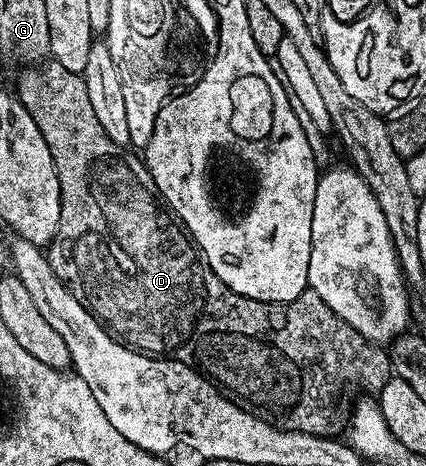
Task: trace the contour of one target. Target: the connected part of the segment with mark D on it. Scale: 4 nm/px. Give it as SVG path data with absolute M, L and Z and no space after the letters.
M54 60L44 61L38 68L20 69L19 72L17 97L33 116L37 128L41 128L41 136L45 136L45 144L49 144L49 152L55 156L55 171L61 188L61 224L57 228L57 236L50 246L46 247L47 259L55 275L67 284L68 288L78 296L79 301L95 315L95 319L107 327L124 346L152 356L175 359L181 364L187 365L214 383L240 408L248 410L269 425L276 426L277 429L330 435L332 433L331 425L335 422L335 413L339 410L339 397L342 396L346 386L360 386L363 392L382 390L383 385L393 374L390 353L382 345L365 340L365 336L361 336L361 332L357 332L357 328L345 324L345 320L341 320L341 316L337 316L331 311L329 304L325 304L325 300L321 300L321 296L306 289L301 292L301 296L288 302L262 302L233 292L219 280L199 247L195 245L187 227L175 214L172 206L163 199L163 195L159 193L155 181L151 178L150 170L142 161L130 162L123 155L126 154L124 147L109 140L109 136L103 131L101 124L97 124L97 112L93 112L93 103L89 101L89 90L84 87L85 80L82 74L69 72L69 68L61 68L61 64Z

